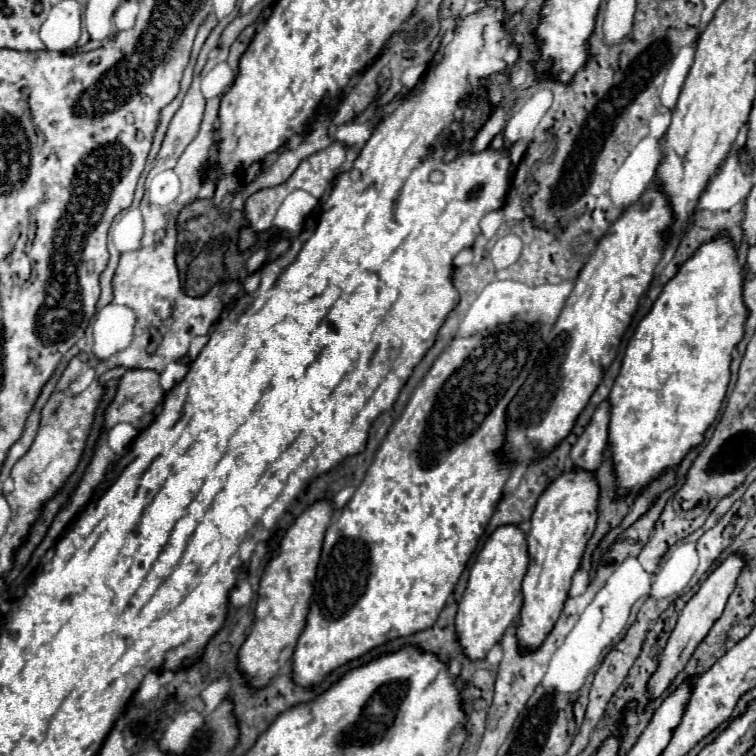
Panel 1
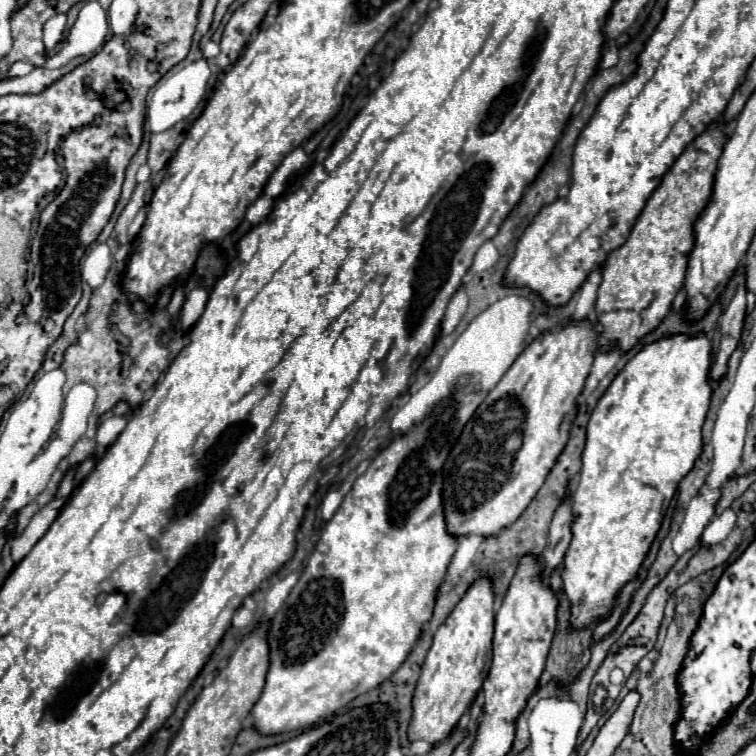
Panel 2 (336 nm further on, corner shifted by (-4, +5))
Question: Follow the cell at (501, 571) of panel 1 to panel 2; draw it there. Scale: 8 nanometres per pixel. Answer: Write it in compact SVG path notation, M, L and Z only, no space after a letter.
M474 583L434 635L412 697L408 741L428 741L430 745L444 741L472 705L488 675L488 663L492 663L492 619L494 595L488 591L488 583Z

